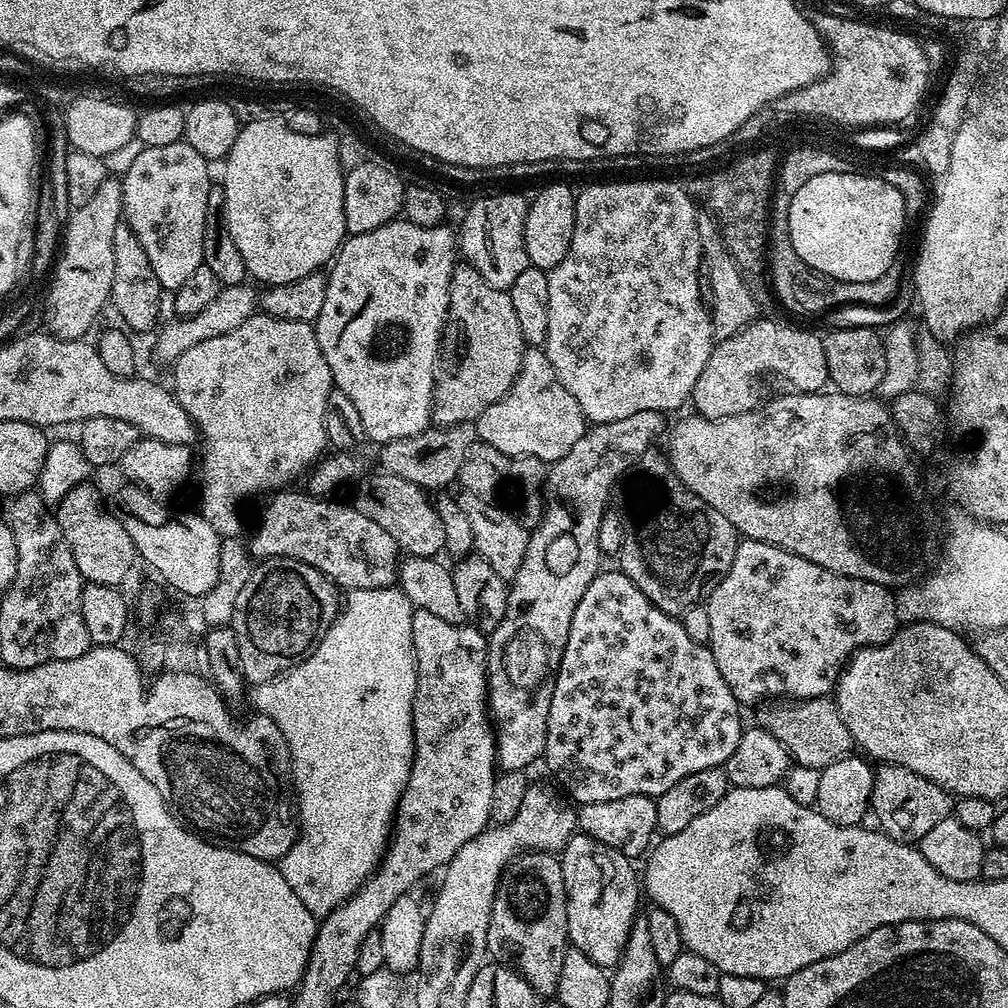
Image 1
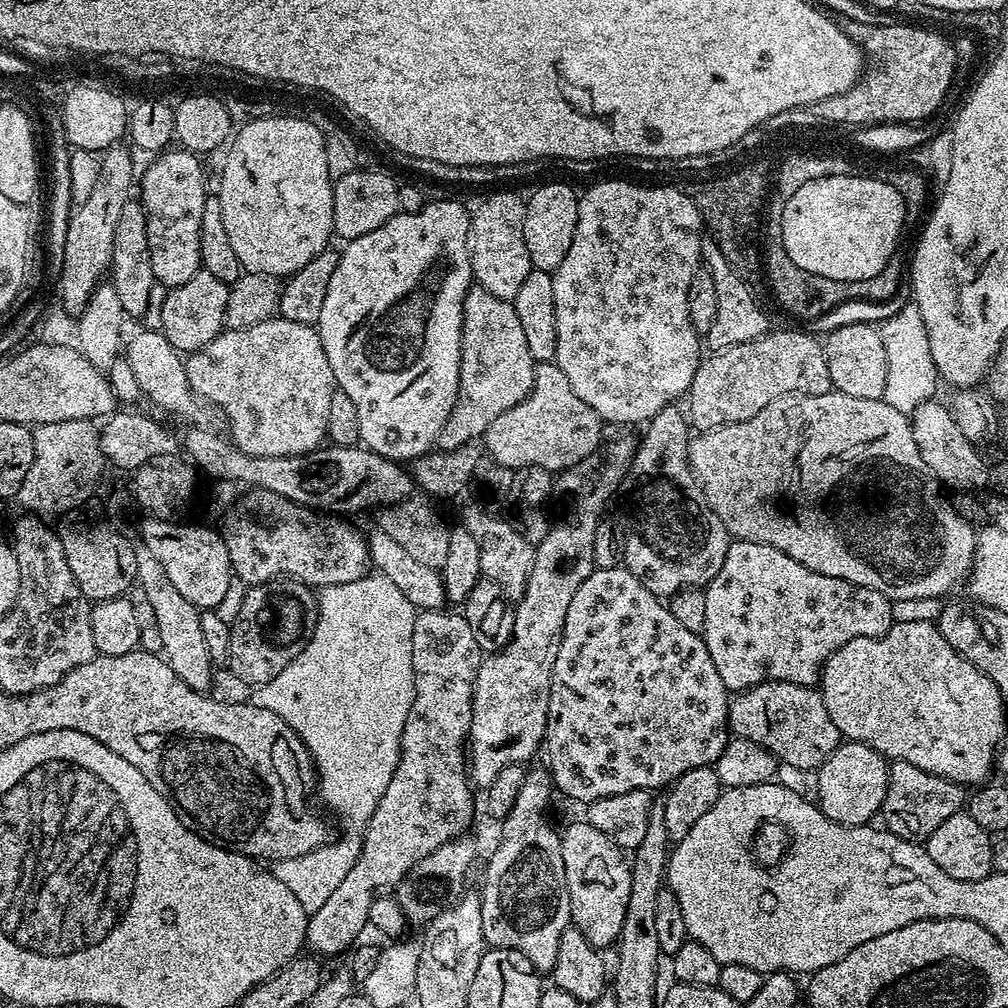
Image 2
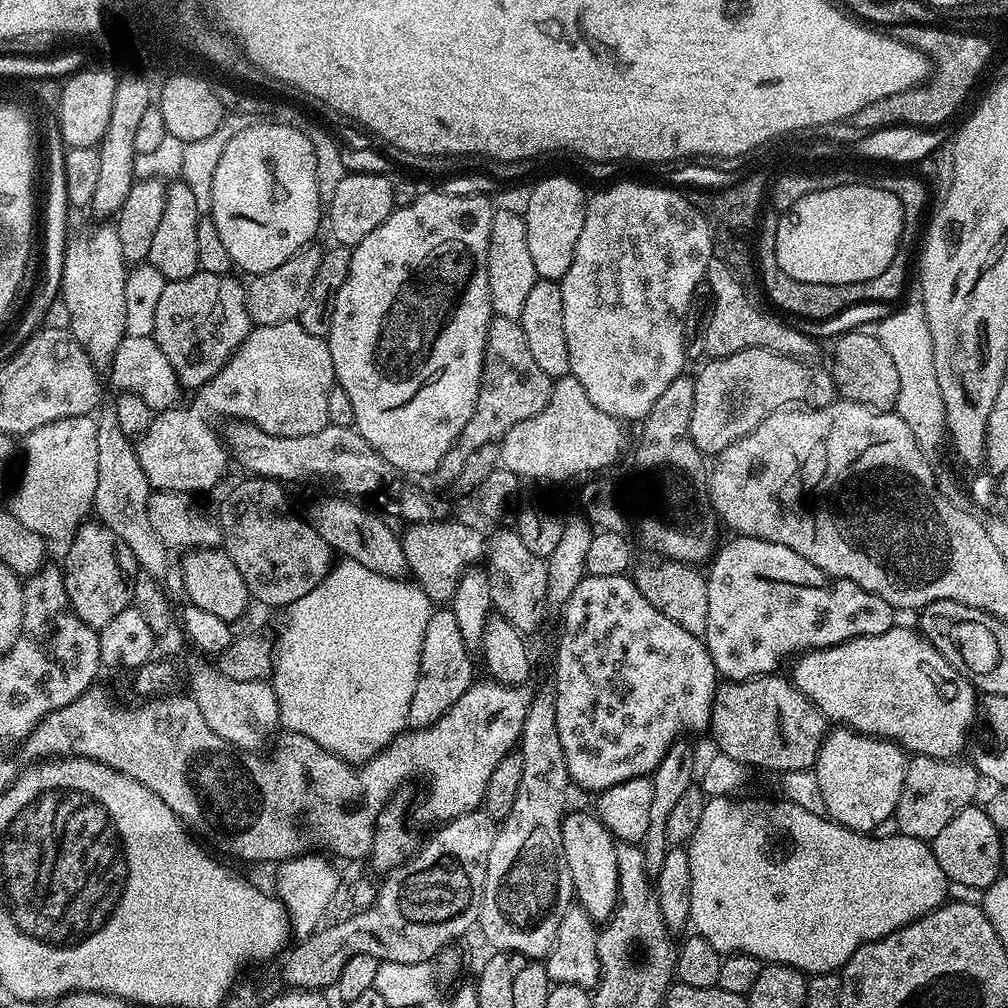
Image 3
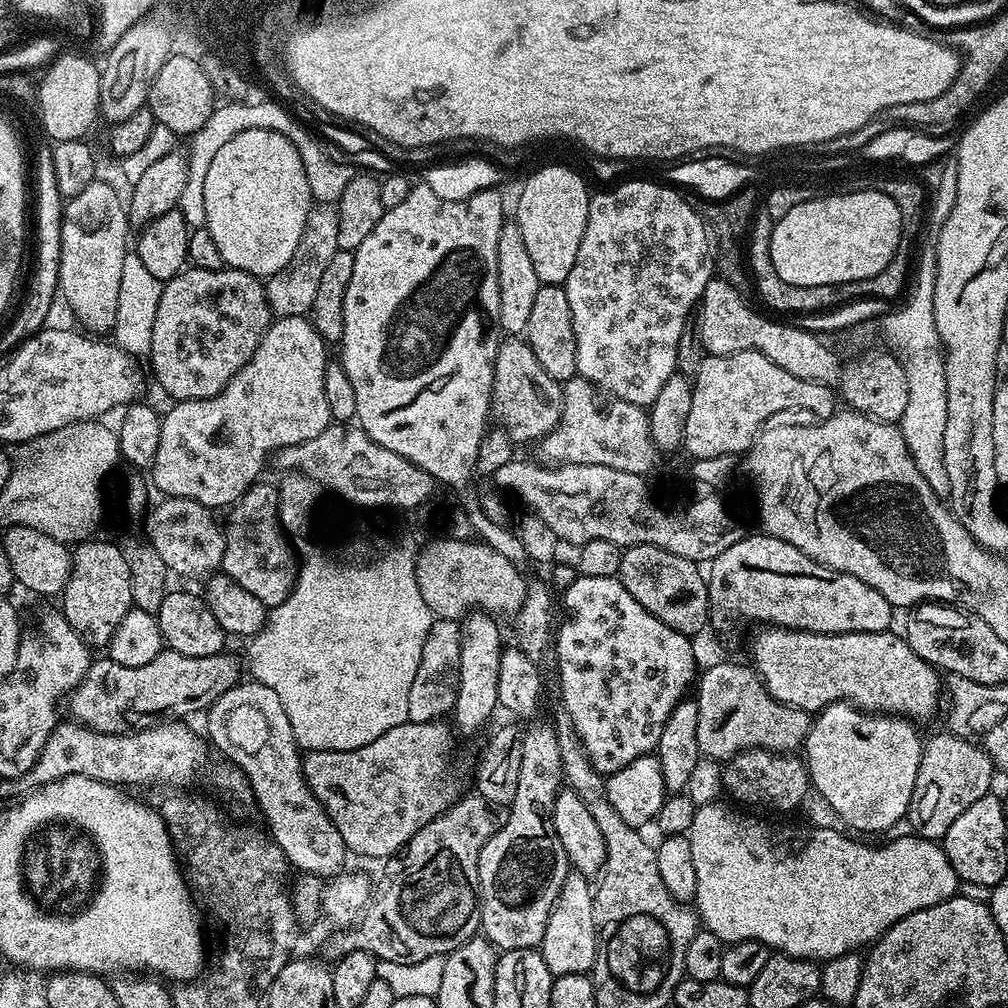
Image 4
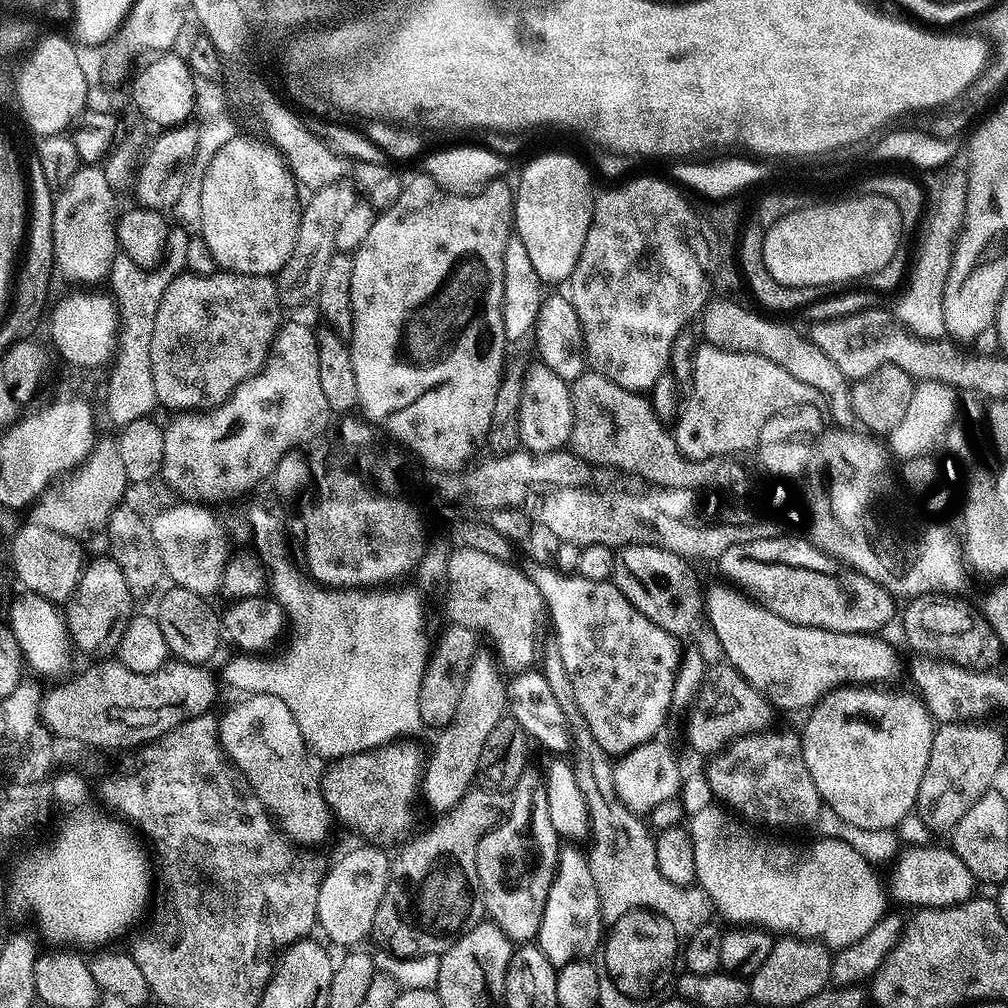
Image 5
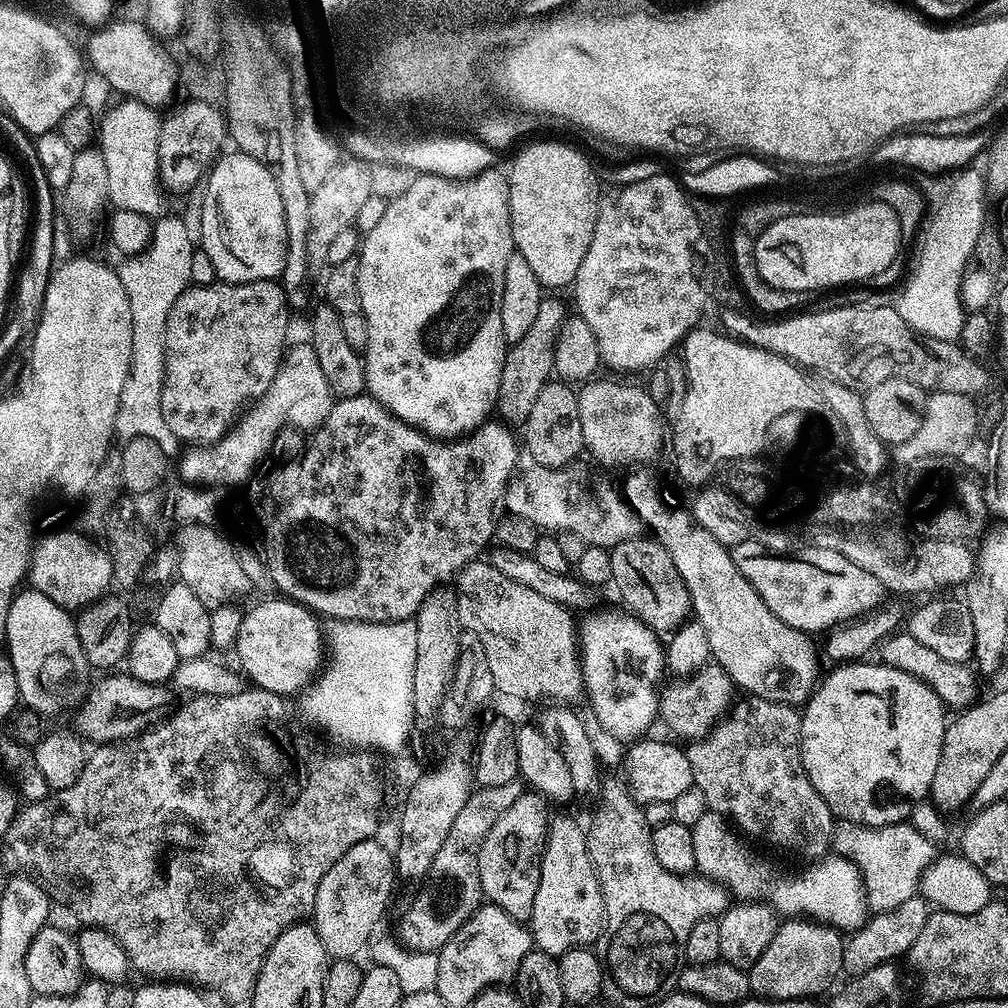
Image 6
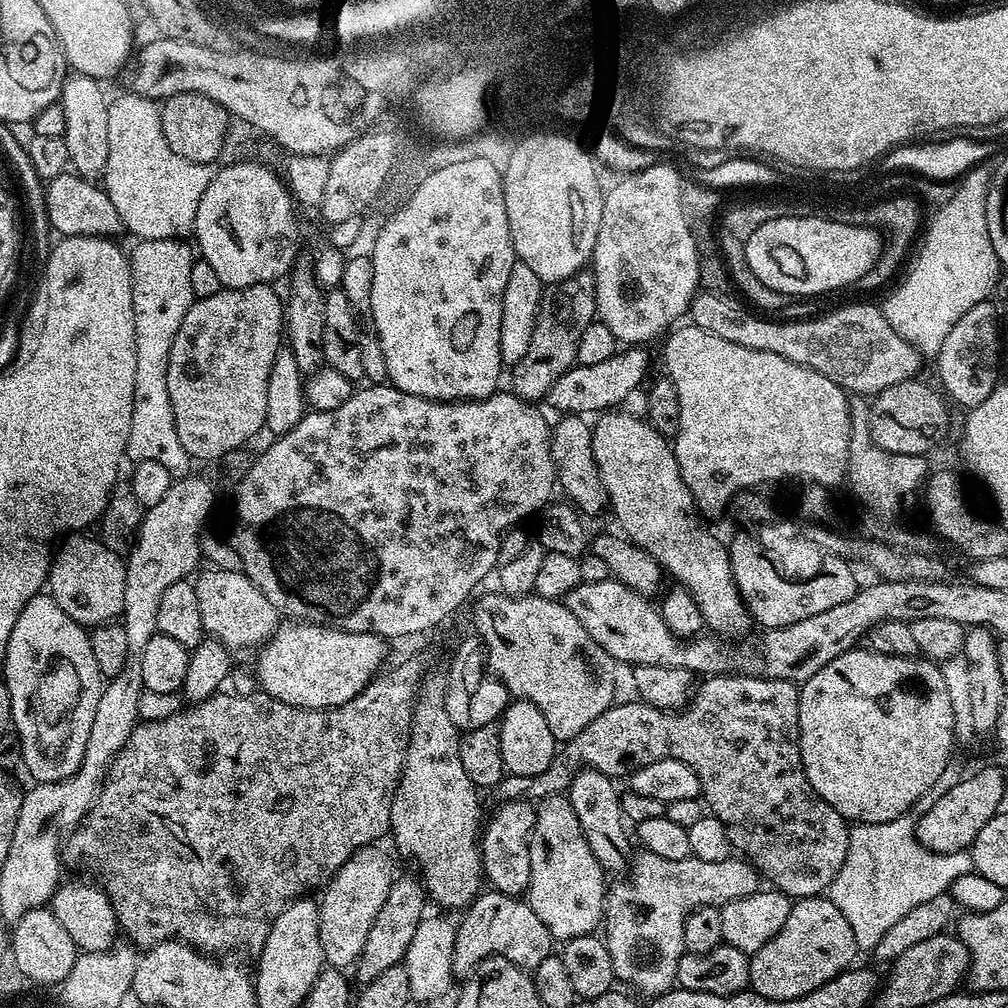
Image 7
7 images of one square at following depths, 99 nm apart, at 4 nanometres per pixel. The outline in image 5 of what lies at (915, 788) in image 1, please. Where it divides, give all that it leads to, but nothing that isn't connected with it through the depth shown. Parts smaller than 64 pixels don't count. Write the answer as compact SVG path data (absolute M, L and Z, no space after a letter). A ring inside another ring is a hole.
M953 722L941 723L933 731L930 746L930 762L926 762L926 774L922 774L922 786L918 786L918 798L915 811L925 820L932 830L947 833L993 787L996 775L1004 764L1004 736L996 728L991 728L986 722Z

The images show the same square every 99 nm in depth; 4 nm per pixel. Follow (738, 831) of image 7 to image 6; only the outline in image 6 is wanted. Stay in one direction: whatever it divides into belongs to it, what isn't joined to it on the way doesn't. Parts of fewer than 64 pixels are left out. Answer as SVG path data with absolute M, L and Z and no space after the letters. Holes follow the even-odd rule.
M745 695L743 699L737 699L731 705L727 715L708 735L687 745L694 787L702 790L711 811L718 812L731 821L745 837L753 836L754 839L761 840L788 856L797 856L800 860L819 861L833 851L838 820L832 815L830 806L822 802L818 790L814 790L802 766L801 713L793 705L770 702L760 696ZM517 778L505 782L502 786L477 787L469 796L466 806L454 818L454 826L450 826L450 834L446 842L442 842L442 850L428 871L427 883L423 885L418 900L409 910L400 930L399 939L405 948L413 951L437 953L440 947L480 908L485 899L482 882L478 874L478 854L482 850L482 842L486 842L486 834L494 830L494 822L518 802L526 791L523 780Z

